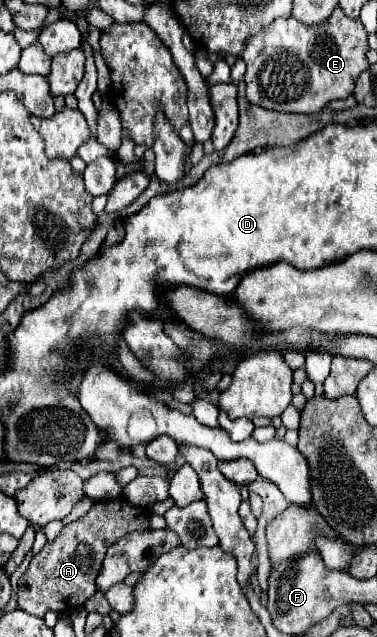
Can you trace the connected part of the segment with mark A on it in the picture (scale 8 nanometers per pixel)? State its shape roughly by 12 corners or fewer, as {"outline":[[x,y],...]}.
{"outline":[[100,501],[32,559],[18,607],[78,611],[148,509]]}

